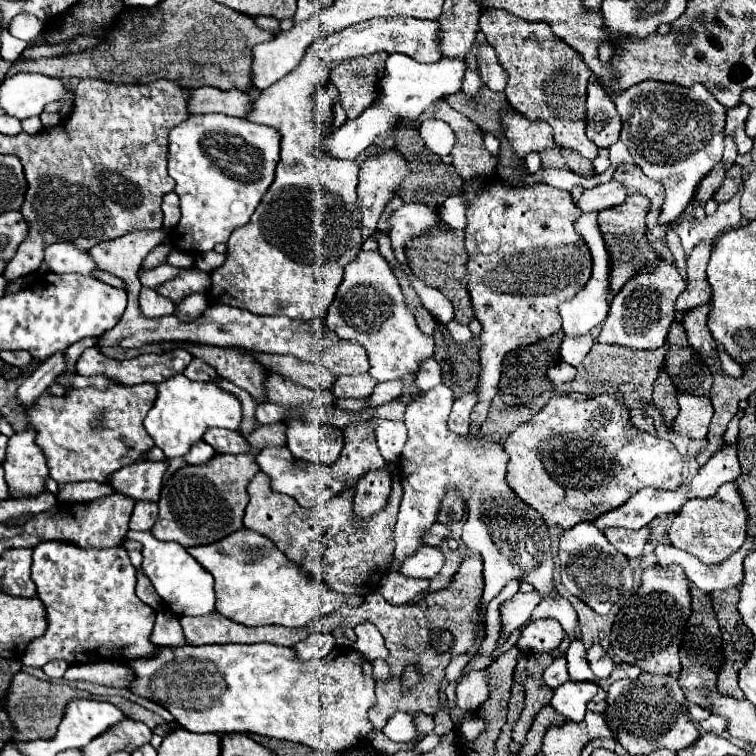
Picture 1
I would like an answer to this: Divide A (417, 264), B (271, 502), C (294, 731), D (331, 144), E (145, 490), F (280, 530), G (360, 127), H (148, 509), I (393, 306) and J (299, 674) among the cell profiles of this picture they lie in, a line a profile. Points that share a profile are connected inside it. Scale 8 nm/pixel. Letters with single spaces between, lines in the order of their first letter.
A
B F
C J
D G
E
H
I

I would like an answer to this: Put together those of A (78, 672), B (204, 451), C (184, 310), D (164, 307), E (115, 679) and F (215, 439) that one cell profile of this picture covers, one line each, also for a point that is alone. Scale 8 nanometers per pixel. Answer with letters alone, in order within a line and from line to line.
A E
B
C
D
F

